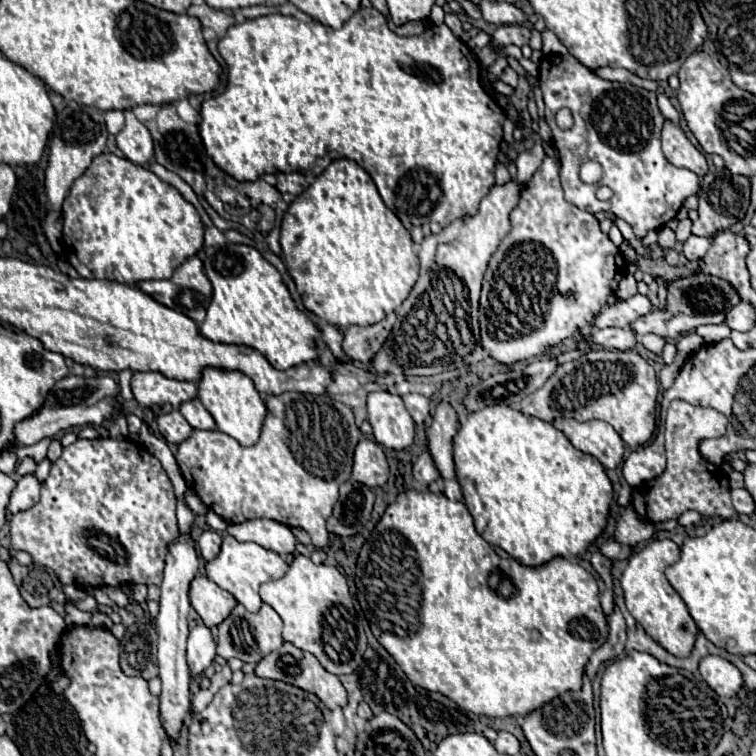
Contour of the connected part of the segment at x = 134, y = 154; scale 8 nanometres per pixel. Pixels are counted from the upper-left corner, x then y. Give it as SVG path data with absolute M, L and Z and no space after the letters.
M130 109L124 111L124 117L126 117L126 125L116 135L116 145L126 159L130 159L136 165L146 165L152 159L152 151L154 151L152 135Z

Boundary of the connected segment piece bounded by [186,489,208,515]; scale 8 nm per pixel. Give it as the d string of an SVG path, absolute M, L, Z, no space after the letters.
M188 489L188 493L186 493L186 505L192 509L192 513L200 513L200 515L204 515L206 511L208 511L208 507L198 499L198 495L196 493L192 493L190 489Z

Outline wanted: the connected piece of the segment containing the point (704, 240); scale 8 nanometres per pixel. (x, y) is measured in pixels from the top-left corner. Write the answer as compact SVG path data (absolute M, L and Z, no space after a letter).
M690 235L684 245L682 245L682 253L686 255L688 261L698 261L700 257L704 257L704 253L710 247L710 239L708 237L698 237L698 235Z

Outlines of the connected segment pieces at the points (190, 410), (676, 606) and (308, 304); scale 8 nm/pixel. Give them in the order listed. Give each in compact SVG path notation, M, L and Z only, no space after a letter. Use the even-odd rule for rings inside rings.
M200 399L182 403L178 411L184 415L184 419L186 419L194 429L206 429L206 431L214 431L214 429L216 429L214 419L212 419L210 413L206 411L206 407L200 403Z
M652 539L642 549L632 553L628 565L622 573L620 585L624 591L626 607L634 615L634 619L646 629L650 637L654 637L666 651L678 657L686 657L692 651L692 645L698 635L698 627L688 613L682 597L668 583L664 569L676 563L680 557L680 547L672 539Z
M350 159L332 161L326 171L290 203L282 221L280 245L284 263L296 283L304 307L340 329L348 325L366 327L382 321L382 317L402 305L418 279L420 261L414 253L410 231L382 203L370 175ZM302 265L308 269L306 275L300 271Z

